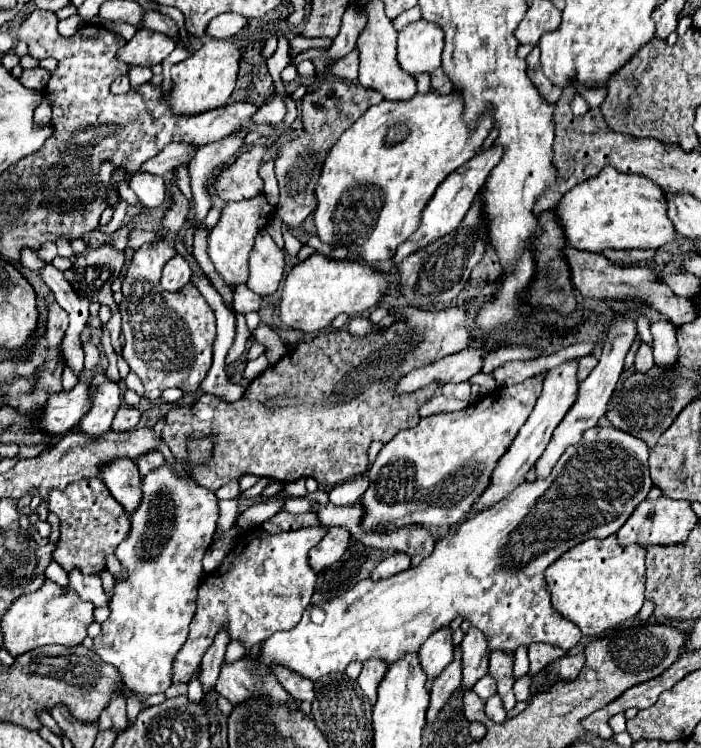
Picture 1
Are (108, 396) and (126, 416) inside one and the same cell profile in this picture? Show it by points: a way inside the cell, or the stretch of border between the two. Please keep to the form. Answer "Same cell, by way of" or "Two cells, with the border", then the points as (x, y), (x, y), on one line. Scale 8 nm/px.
Two cells, with the border (110, 430), (115, 414), (121, 406)

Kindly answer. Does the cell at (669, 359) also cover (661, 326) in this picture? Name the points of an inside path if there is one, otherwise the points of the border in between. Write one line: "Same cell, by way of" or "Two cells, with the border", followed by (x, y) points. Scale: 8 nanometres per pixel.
Same cell, by way of (666, 343)

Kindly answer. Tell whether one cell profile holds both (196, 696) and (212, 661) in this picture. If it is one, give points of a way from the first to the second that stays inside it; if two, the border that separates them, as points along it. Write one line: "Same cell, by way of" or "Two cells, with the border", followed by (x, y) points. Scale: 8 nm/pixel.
Two cells, with the border (200, 667), (200, 685), (203, 685), (204, 693), (207, 695)

